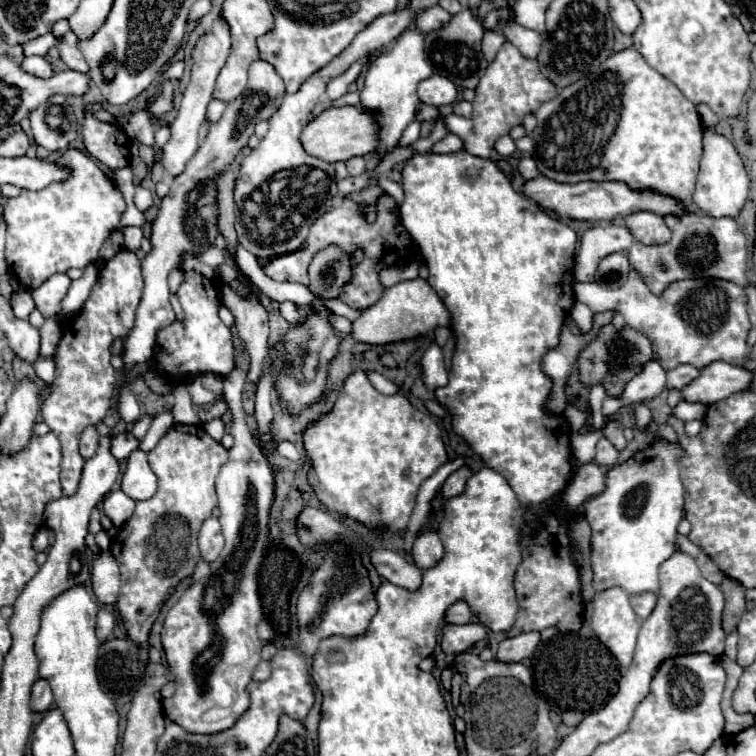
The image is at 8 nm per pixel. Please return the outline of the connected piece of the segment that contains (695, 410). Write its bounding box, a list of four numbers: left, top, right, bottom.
[672,401,706,421]

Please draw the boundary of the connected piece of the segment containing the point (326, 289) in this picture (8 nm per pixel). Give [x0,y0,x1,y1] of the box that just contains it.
[310,247,362,297]

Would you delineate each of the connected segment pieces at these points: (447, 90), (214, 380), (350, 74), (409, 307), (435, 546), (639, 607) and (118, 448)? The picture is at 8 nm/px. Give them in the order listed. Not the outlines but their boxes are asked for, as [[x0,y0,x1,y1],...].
[[418,75,458,107],[202,373,222,395],[326,59,366,99],[352,277,450,345],[412,531,444,571],[630,593,656,619],[110,431,138,461]]

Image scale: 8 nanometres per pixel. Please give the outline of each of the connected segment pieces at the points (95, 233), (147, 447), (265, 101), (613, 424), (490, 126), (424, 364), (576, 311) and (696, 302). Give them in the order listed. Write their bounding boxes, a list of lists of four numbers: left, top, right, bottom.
[[4,149,124,289],[140,411,174,453],[122,61,284,375],[604,421,626,449],[444,43,556,157],[420,343,448,391],[570,303,592,331],[574,269,750,371]]

